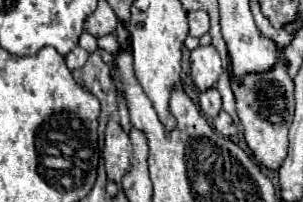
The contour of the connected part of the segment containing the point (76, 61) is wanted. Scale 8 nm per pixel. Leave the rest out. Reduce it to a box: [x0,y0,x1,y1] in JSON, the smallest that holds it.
[66,47,88,71]

